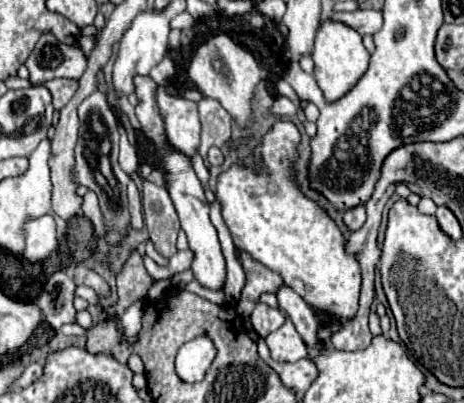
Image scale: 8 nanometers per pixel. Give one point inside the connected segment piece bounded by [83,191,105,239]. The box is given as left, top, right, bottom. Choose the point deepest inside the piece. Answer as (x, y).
(91, 209)

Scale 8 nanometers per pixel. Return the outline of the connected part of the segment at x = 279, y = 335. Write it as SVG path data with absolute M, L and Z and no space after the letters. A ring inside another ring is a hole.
M289 319L277 331L269 333L265 337L265 343L267 343L267 347L271 351L271 357L275 361L295 363L295 361L307 357L307 353L309 353L303 339L299 337L299 333L295 331L295 327Z

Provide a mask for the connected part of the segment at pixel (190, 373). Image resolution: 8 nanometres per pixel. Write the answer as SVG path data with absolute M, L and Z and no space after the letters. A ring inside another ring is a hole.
M195 337L181 345L177 353L177 375L181 379L187 379L187 383L201 381L211 367L211 361L215 359L215 345L209 337Z

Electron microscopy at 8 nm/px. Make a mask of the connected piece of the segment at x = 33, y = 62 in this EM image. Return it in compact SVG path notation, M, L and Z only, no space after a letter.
M43 33L25 67L29 69L31 85L43 85L57 77L79 79L87 67L87 57L79 47L59 43L51 33Z

